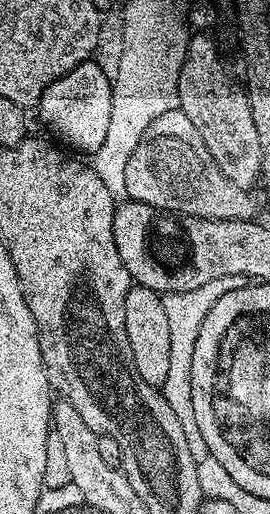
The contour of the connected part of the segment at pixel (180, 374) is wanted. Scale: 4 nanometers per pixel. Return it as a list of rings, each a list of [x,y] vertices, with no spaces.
[[[225,275],[222,279],[212,279],[201,287],[193,287],[193,291],[177,291],[176,293],[162,294],[165,303],[165,315],[169,318],[169,372],[165,383],[161,386],[163,398],[169,403],[173,415],[177,415],[181,423],[181,431],[185,431],[185,440],[189,443],[189,452],[195,461],[209,456],[205,447],[205,439],[201,436],[201,427],[197,427],[197,415],[193,415],[193,347],[197,347],[197,335],[201,331],[201,323],[205,323],[205,315],[213,311],[213,303],[229,291],[237,291],[248,284],[249,278],[245,275]]]

